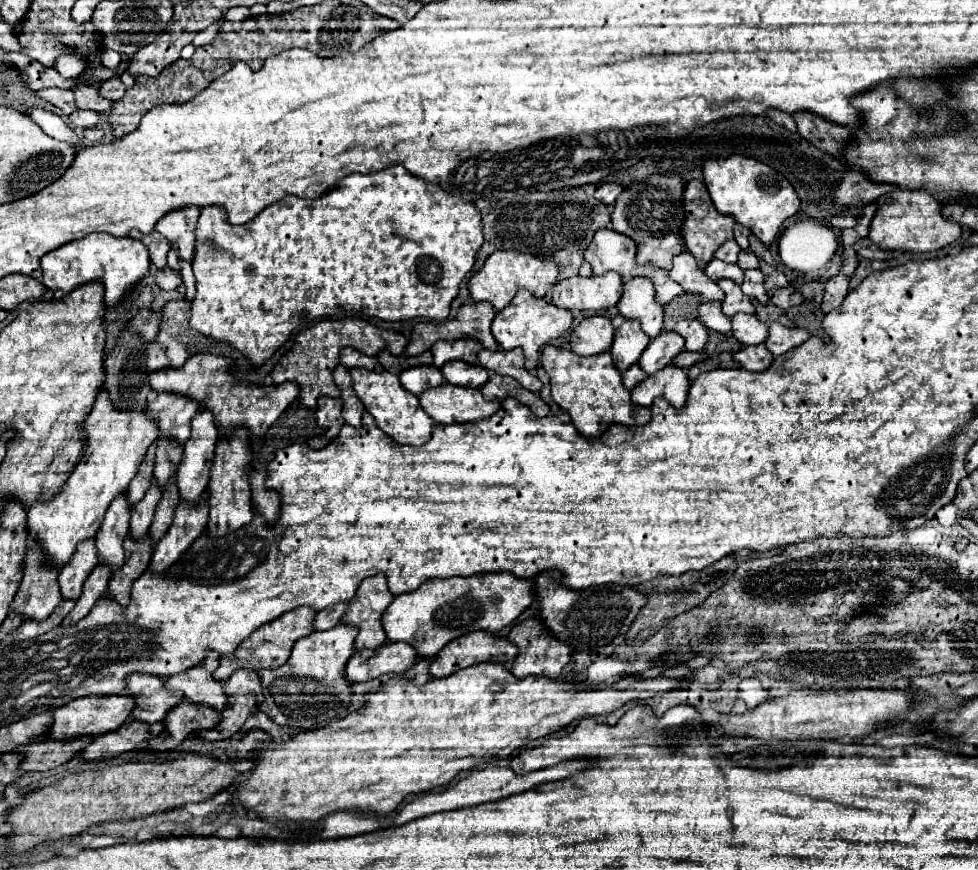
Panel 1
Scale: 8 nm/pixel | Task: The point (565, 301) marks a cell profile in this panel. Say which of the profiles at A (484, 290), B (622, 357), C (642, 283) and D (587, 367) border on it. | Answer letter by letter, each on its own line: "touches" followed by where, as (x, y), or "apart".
A: touches (553, 285)
B: apart
C: touches (621, 293)
D: apart

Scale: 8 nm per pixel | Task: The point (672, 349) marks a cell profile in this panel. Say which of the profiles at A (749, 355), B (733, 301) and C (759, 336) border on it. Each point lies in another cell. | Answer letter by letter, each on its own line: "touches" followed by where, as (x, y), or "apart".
A: apart
B: apart
C: apart

